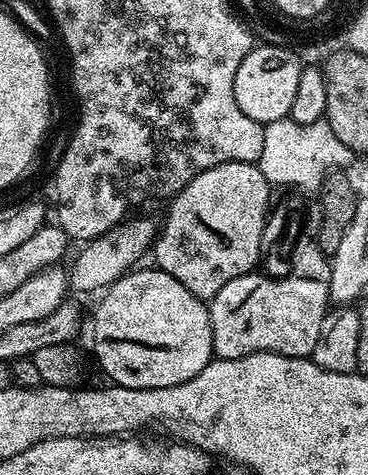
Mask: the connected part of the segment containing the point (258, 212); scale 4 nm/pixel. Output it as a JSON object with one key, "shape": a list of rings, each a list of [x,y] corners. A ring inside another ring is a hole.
{"shape":[[[232,161],[204,169],[204,173],[192,177],[192,181],[188,181],[184,189],[169,200],[166,220],[160,223],[152,248],[153,266],[176,277],[176,281],[180,281],[180,285],[184,285],[184,289],[188,289],[197,299],[213,299],[220,289],[224,289],[224,285],[228,285],[228,281],[236,281],[236,277],[251,274],[257,268],[254,266],[258,258],[263,258],[260,237],[264,233],[268,208],[271,206],[270,191],[272,185],[257,163]]]}

